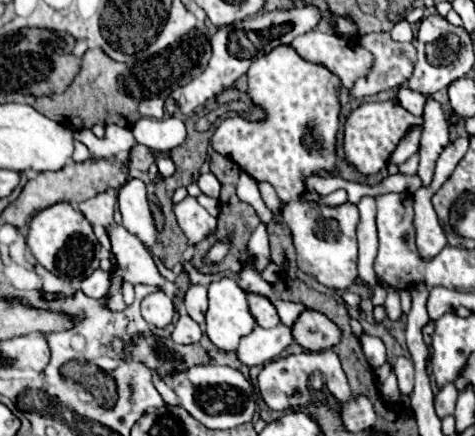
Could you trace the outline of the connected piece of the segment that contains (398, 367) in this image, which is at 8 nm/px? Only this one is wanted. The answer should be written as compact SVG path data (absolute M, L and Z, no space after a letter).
M397 357L395 359L395 375L399 379L401 395L411 395L411 391L413 391L413 377L415 377L413 361L407 359L407 357Z

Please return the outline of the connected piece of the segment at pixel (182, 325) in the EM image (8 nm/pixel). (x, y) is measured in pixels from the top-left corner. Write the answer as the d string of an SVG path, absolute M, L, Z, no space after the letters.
M181 313L179 321L175 323L175 331L173 331L171 339L175 343L181 343L181 345L197 343L201 339L201 327L187 313Z

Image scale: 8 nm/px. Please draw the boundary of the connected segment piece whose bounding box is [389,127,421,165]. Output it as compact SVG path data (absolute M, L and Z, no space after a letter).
M413 127L413 131L409 131L409 135L405 135L405 139L401 139L401 143L397 145L397 151L393 151L389 163L401 165L413 153L417 153L417 149L419 149L419 137L421 137L421 127Z

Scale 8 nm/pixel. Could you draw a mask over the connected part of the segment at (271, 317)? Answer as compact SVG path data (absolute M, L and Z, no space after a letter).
M247 293L247 299L249 299L249 309L253 311L253 317L257 319L257 325L261 327L279 325L279 313L267 297L257 295L257 293Z

